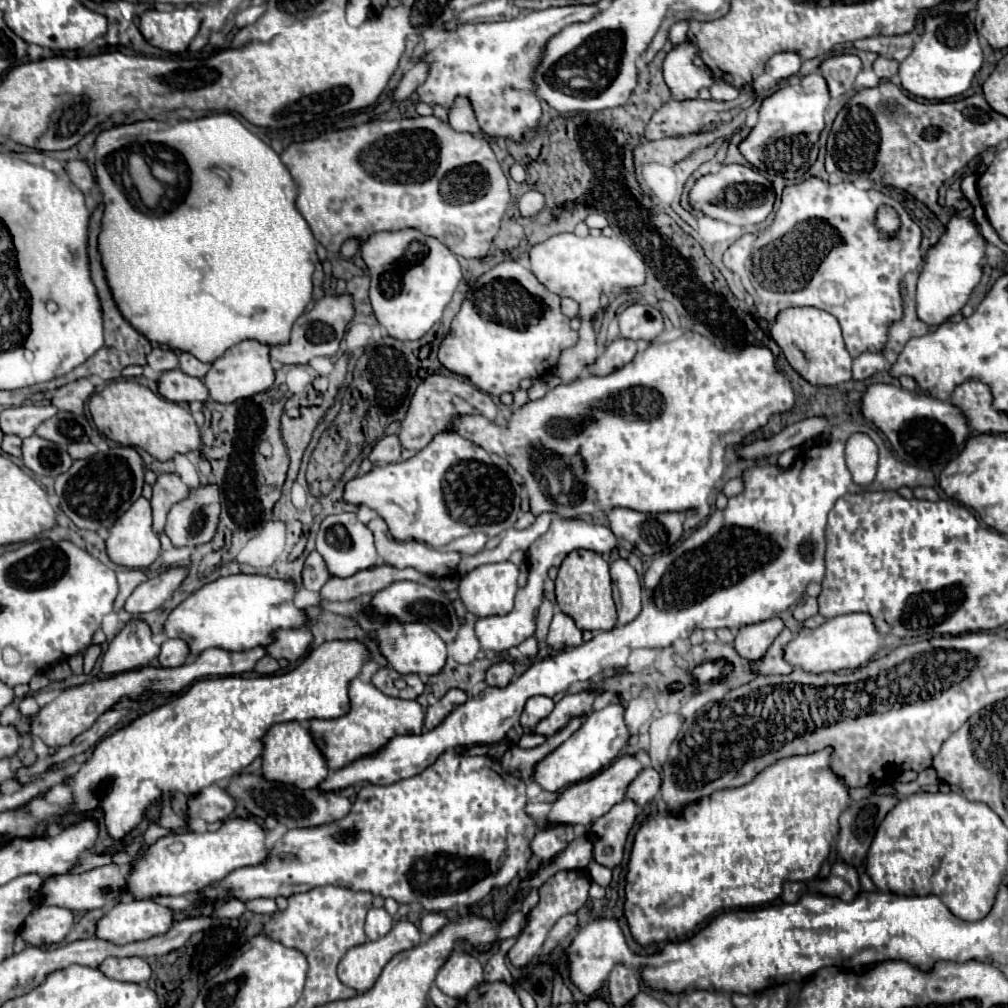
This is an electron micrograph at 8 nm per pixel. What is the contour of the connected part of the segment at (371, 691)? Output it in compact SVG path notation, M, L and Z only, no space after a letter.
M355 677L349 685L349 699L351 709L343 717L327 721L309 721L309 731L321 755L325 757L329 771L337 771L363 755L375 753L395 735L413 735L423 731L423 709L417 701L389 697L381 693L375 685L363 683L359 677Z

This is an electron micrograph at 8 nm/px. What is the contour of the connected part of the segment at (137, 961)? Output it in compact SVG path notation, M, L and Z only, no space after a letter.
M109 957L105 963L101 963L101 973L115 981L127 981L127 983L145 983L151 975L151 969L145 959L141 957Z

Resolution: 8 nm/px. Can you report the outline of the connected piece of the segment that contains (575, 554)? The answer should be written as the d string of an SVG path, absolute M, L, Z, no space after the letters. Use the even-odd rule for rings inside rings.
M577 549L563 559L555 579L555 595L559 609L569 615L581 631L611 631L617 623L617 611L611 597L609 565L593 551Z

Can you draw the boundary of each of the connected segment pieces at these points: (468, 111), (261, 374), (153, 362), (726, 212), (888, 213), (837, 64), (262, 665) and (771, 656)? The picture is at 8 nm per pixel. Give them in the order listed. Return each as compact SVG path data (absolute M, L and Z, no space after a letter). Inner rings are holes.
M457 99L455 105L449 111L449 125L457 131L457 133L473 133L473 135L483 135L480 127L475 121L473 109L469 105L467 99Z
M245 339L239 345L231 347L223 357L219 357L211 365L209 373L205 375L205 385L209 389L209 395L219 403L233 403L237 399L253 397L257 393L267 391L275 381L275 369L271 365L269 351L271 351L269 345L255 339Z
M153 349L149 355L147 355L147 365L155 371L171 371L171 369L177 369L179 367L179 357L175 351L171 349Z
M725 165L715 175L705 175L693 185L689 199L693 207L713 219L733 223L733 225L753 225L769 217L775 203L773 183L759 171L743 165Z
M883 207L877 215L877 225L883 233L893 233L899 229L899 217L891 207Z
M837 55L821 63L821 75L827 79L829 93L833 97L847 93L853 87L855 77L861 69L861 59L855 55Z
M265 655L265 657L255 665L255 671L261 673L261 675L273 675L273 673L279 671L279 663L277 663L273 657Z
M785 627L779 637L773 641L773 645L769 647L769 651L763 655L761 661L755 663L755 669L761 673L761 675L787 675L791 673L795 667L791 663L785 661L783 657L783 651L785 651L785 645L793 639L791 631Z

